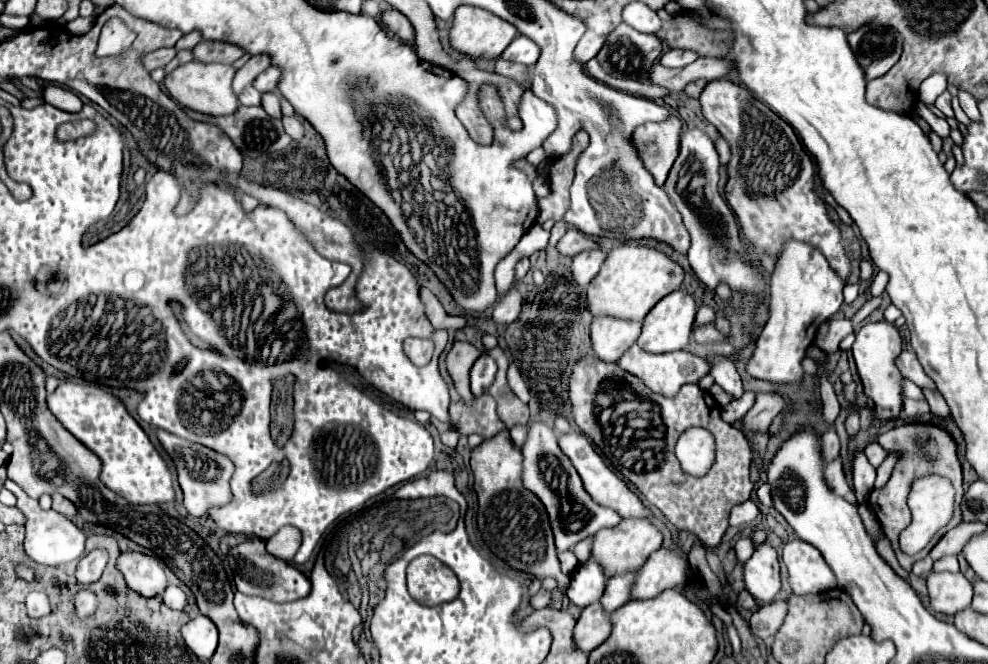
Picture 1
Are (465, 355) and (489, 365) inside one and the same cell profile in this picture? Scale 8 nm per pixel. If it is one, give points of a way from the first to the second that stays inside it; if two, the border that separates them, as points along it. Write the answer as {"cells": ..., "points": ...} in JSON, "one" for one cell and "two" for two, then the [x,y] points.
{"cells":"two","points":[[475,397],[472,394],[469,383],[469,373],[474,362],[481,356],[482,352]]}

